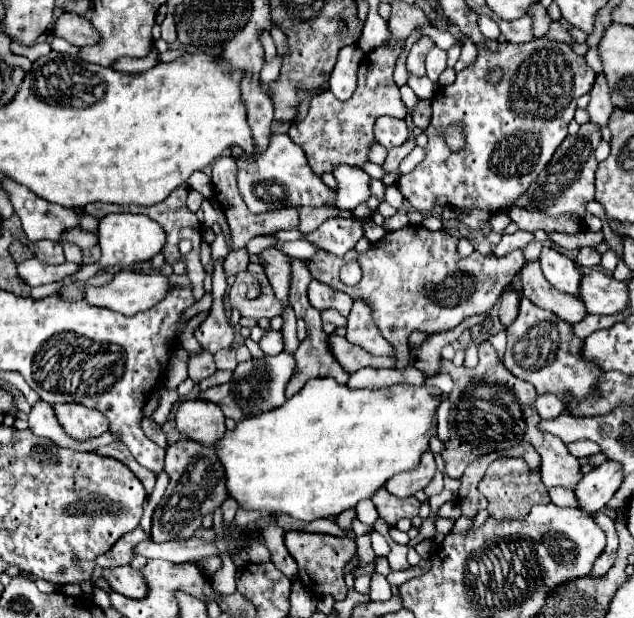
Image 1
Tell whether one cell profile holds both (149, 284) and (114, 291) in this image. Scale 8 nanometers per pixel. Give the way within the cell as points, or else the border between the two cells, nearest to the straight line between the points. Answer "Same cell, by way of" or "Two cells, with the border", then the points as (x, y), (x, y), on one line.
Same cell, by way of (133, 295)

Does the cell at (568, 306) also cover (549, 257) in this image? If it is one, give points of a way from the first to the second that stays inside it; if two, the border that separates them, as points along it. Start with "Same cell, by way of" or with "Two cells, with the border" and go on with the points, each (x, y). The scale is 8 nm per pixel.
Two cells, with the border (539, 262), (544, 277), (546, 277), (546, 279), (558, 291), (579, 298)

